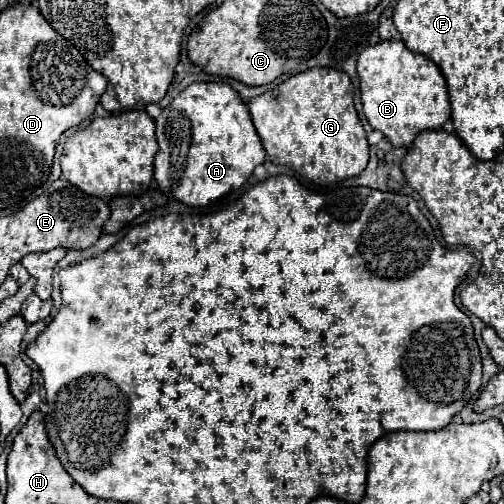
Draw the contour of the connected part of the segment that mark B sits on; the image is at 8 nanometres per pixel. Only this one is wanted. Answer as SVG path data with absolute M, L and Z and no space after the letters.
M399 39L381 41L367 47L357 59L357 75L361 81L361 103L367 121L381 131L393 147L409 147L417 133L441 127L449 115L449 95L439 67L405 47Z

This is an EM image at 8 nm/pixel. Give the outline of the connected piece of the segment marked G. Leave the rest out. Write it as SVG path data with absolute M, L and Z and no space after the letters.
M329 67L307 69L251 99L247 107L271 163L285 165L321 187L357 177L367 167L369 143L353 105L347 73Z

